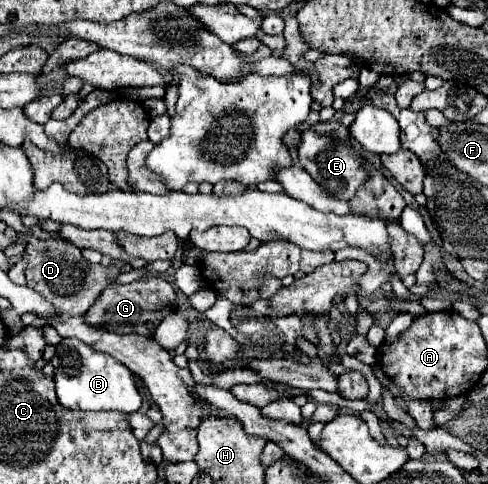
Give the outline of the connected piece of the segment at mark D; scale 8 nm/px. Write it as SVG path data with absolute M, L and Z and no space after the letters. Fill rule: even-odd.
M29 237L23 257L29 261L25 271L27 285L43 295L43 299L53 303L63 319L67 319L67 315L85 315L95 299L101 295L101 291L107 287L107 283L113 283L113 279L119 275L119 271L113 267L87 263L79 247L75 247L71 241L61 239Z

